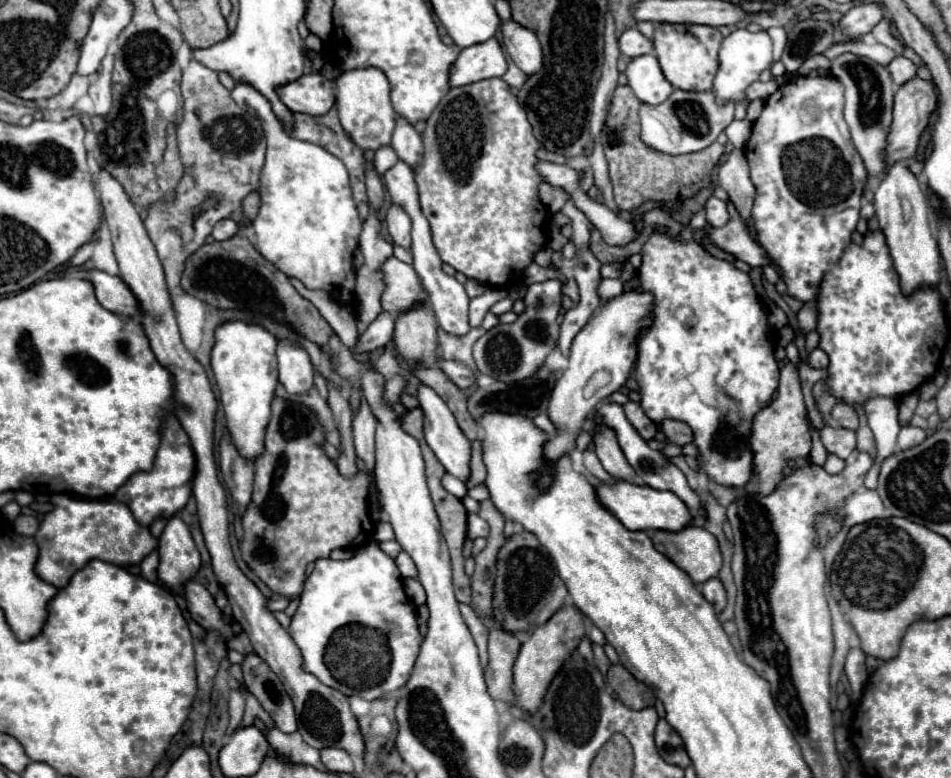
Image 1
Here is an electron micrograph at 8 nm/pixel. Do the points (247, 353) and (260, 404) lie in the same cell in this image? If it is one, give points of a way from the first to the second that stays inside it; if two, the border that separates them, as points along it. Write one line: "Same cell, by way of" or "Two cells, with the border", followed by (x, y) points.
Same cell, by way of (252, 378)

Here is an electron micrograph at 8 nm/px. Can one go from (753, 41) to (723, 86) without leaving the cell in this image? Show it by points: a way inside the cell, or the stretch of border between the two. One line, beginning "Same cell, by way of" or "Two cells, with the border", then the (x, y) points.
Same cell, by way of (724, 86)

